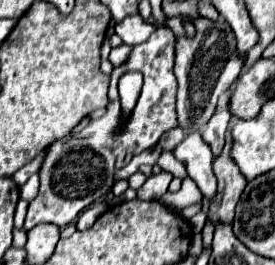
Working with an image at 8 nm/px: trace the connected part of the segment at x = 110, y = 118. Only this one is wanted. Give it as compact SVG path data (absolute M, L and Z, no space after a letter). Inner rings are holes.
M156 29L150 41L138 45L130 51L130 57L120 67L114 67L110 74L108 88L109 103L102 117L93 119L80 132L80 138L64 137L48 147L48 155L40 169L40 193L30 201L28 215L24 221L24 229L30 231L38 223L54 223L64 227L76 219L76 215L86 209L96 199L104 197L114 181L114 171L130 163L130 159L150 147L156 147L158 139L178 127L175 100L177 79L172 73L174 61L174 35L168 29ZM138 71L144 75L144 87L140 91L138 103L132 111L130 121L124 129L118 125L120 121L120 99L116 91L116 83L122 73Z

